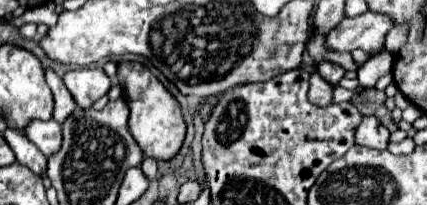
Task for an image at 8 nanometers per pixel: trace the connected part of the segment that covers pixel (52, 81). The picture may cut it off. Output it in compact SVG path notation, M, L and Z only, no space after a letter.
M45 69L45 79L47 85L53 91L53 99L55 99L55 111L53 111L53 119L57 119L59 123L63 123L77 107L75 99L71 97L71 93L67 91L63 79L53 71L53 69Z

